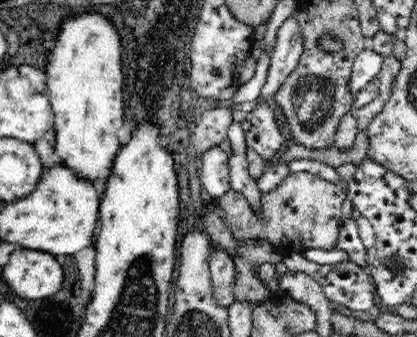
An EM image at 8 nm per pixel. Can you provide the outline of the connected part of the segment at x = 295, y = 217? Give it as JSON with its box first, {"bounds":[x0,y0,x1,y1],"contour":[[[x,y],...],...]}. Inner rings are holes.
{"bounds":[217,171,345,256],"contour":[[[310,171],[290,172],[290,174],[269,193],[262,194],[262,217],[257,218],[251,210],[251,204],[242,193],[229,190],[222,195],[217,202],[217,208],[221,211],[226,225],[231,229],[232,236],[239,245],[243,243],[257,243],[267,241],[274,246],[276,253],[285,256],[293,252],[301,252],[306,249],[323,249],[331,251],[337,245],[337,236],[341,229],[341,207],[345,203],[345,185],[331,183]]]}

